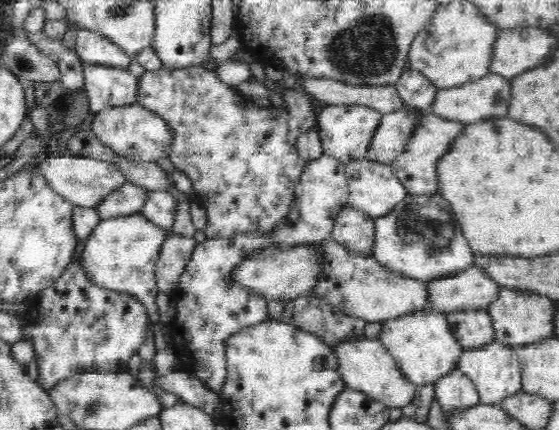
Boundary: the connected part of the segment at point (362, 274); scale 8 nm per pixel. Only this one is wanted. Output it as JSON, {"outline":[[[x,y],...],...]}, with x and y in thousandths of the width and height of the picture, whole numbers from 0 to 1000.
{"outline":[[[594,558],[572,560],[571,567],[583,577],[590,609],[578,633],[576,656],[562,677],[569,688],[583,688],[594,707],[610,712],[615,726],[660,749],[685,751],[733,728],[766,726],[776,712],[767,658],[716,640],[667,595],[628,588]]]}

